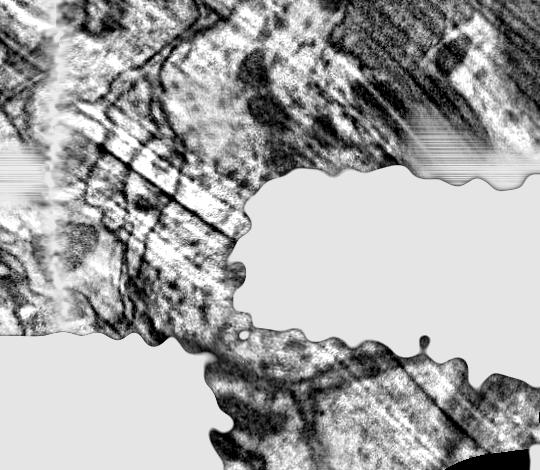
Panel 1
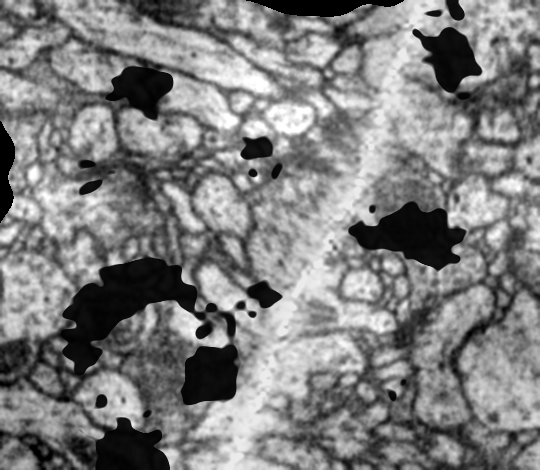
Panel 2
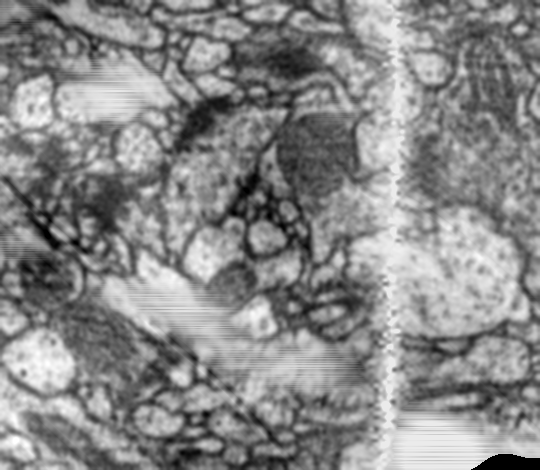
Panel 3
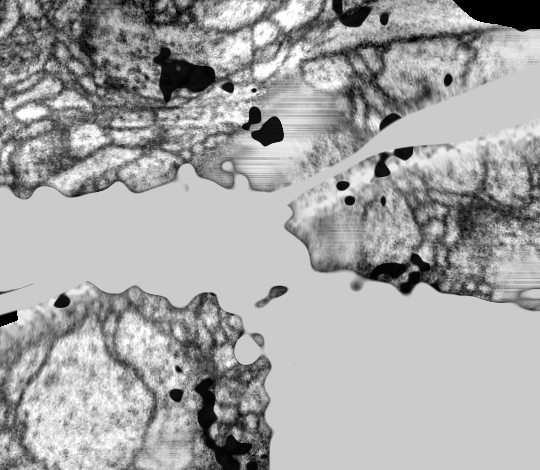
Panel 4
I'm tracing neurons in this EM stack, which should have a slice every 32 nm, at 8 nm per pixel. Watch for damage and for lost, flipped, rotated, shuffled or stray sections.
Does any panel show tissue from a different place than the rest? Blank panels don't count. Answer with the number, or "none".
1

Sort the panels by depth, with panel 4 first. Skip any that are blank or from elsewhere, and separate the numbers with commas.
4, 2, 3

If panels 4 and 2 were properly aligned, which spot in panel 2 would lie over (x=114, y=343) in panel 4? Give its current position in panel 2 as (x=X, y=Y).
(x=495, y=311)

